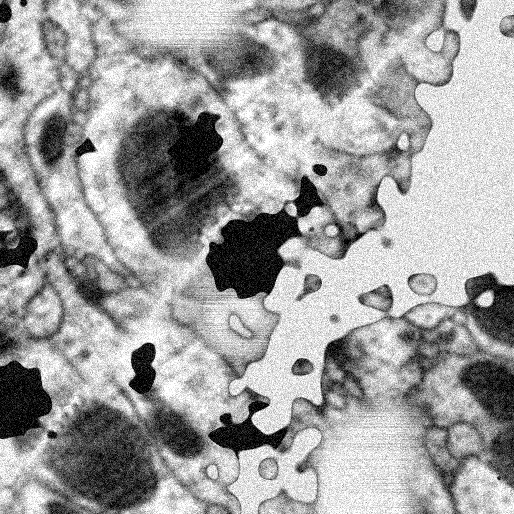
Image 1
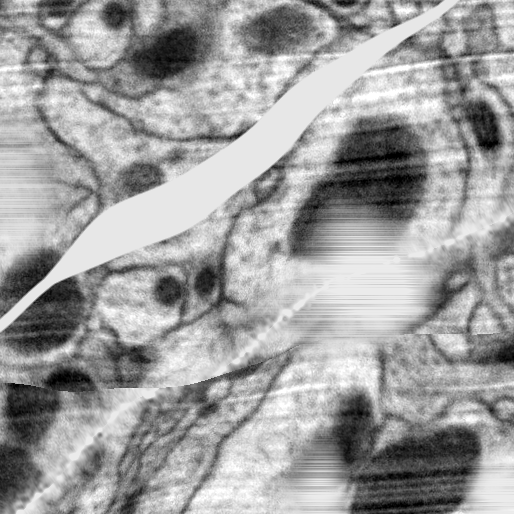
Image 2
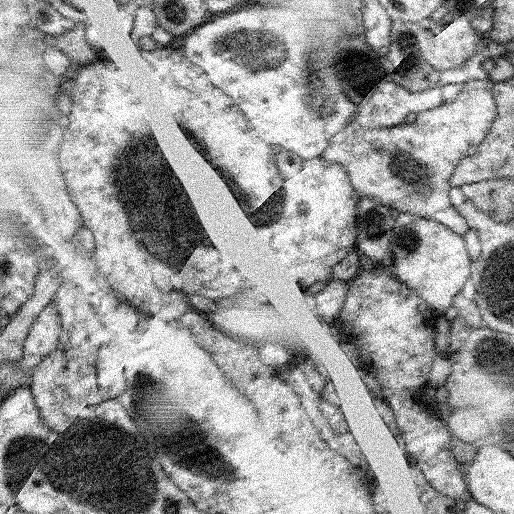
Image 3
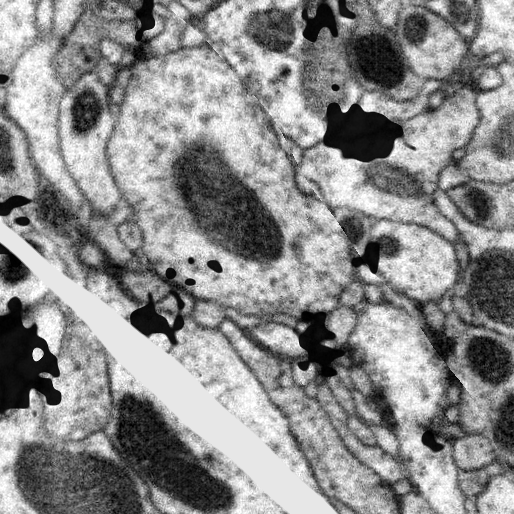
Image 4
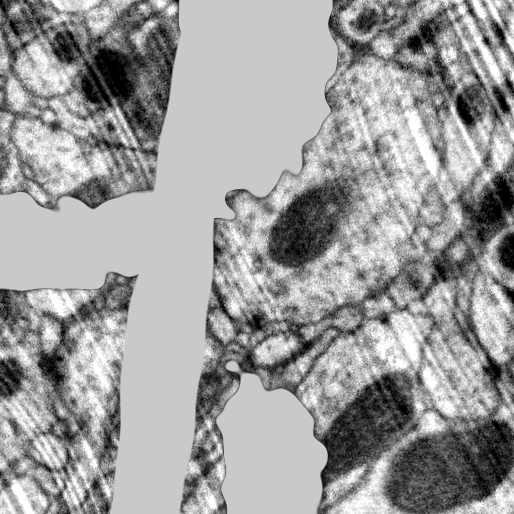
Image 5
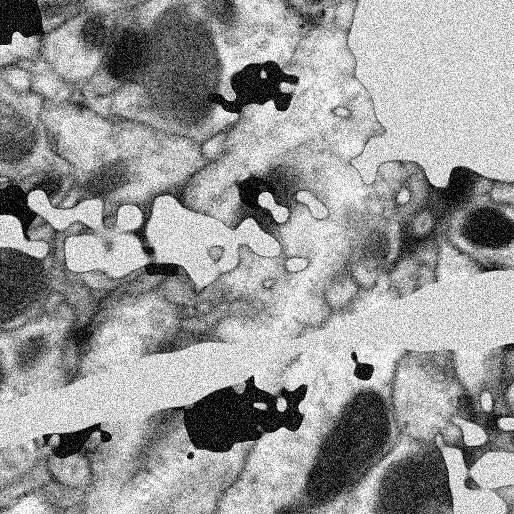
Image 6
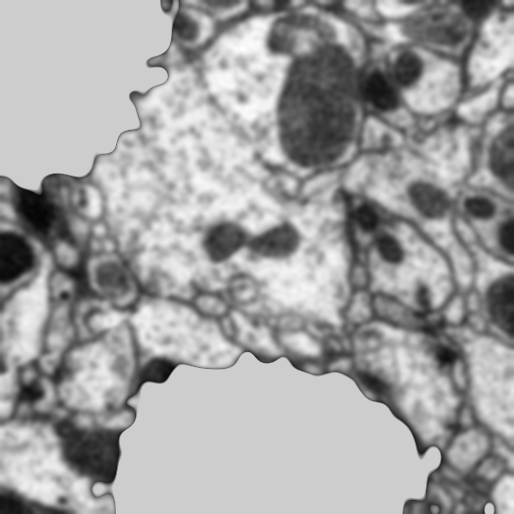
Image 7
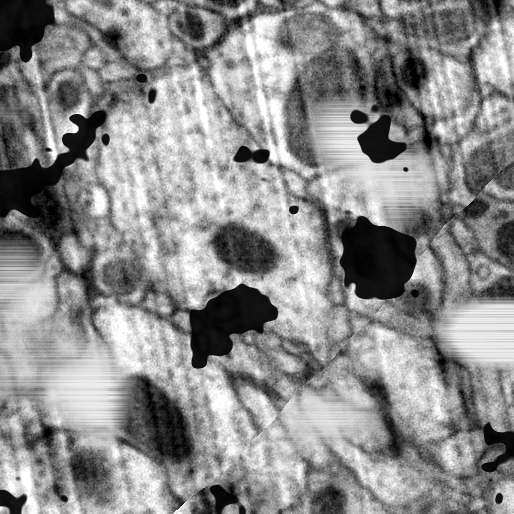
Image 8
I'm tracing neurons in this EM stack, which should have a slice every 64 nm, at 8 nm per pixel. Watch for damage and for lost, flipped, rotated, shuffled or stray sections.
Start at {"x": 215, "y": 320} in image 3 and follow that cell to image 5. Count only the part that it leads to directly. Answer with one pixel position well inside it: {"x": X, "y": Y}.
{"x": 274, "y": 351}

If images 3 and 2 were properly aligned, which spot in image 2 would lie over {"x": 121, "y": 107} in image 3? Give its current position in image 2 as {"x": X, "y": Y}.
{"x": 398, "y": 100}

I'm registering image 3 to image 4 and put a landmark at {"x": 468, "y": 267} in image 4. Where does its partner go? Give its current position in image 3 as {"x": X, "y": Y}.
{"x": 479, "y": 266}

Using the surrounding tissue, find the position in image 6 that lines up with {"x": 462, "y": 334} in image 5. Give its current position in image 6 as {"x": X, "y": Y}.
{"x": 439, "y": 365}

